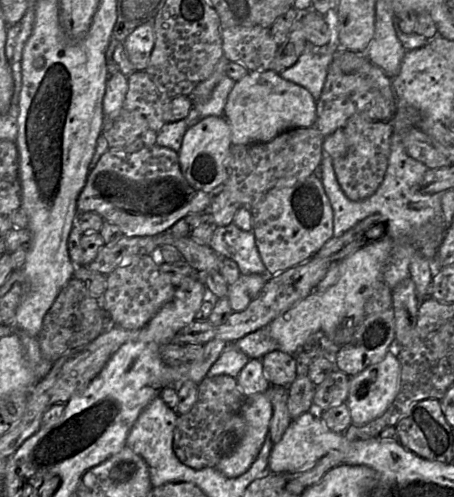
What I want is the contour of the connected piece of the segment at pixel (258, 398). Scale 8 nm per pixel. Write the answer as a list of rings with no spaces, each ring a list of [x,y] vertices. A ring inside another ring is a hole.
[[[267,391],[245,397],[241,415],[244,420],[243,434],[215,467],[229,478],[238,477],[250,468],[269,432],[272,404]]]

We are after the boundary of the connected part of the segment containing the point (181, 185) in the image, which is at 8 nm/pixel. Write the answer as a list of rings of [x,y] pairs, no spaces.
[[[157,144],[137,152],[108,149],[89,173],[77,199],[78,214],[96,212],[115,224],[125,237],[156,236],[169,230],[189,213],[203,213],[214,193],[194,189],[181,172],[178,152]]]

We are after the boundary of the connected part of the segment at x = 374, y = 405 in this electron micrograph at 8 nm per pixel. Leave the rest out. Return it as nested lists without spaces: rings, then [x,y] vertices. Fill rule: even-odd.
[[[394,347],[387,351],[385,357],[369,365],[362,372],[350,378],[349,393],[346,403],[350,410],[352,424],[364,425],[381,416],[394,400],[400,381],[400,363]]]

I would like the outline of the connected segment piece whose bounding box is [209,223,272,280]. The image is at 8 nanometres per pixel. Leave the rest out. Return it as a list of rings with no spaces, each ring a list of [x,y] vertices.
[[[233,223],[218,226],[209,247],[220,256],[235,261],[243,275],[260,274],[266,280],[272,276],[261,260],[252,231],[241,230]]]

